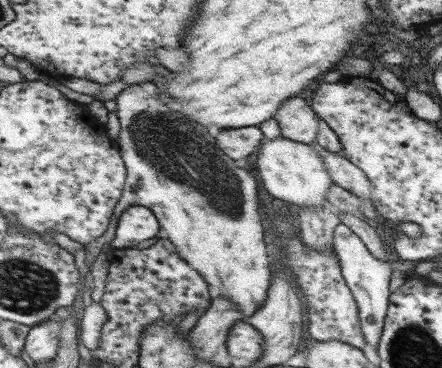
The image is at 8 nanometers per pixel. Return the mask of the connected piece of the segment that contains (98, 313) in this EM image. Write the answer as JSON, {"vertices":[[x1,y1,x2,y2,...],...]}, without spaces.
{"vertices":[[92,301,91,305,85,307,81,323,81,338,85,347,96,351,104,344,103,329,108,322,108,312,102,302]]}

